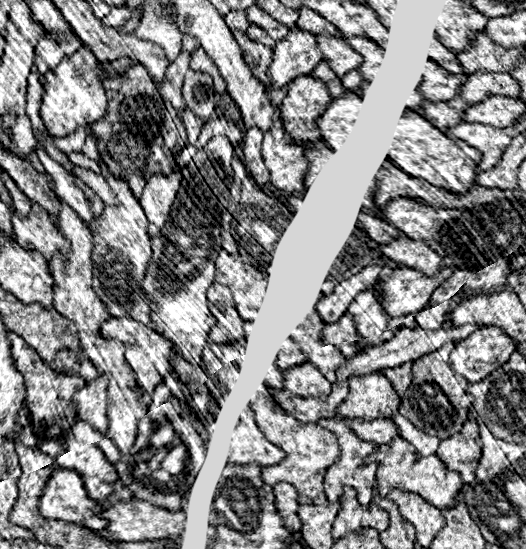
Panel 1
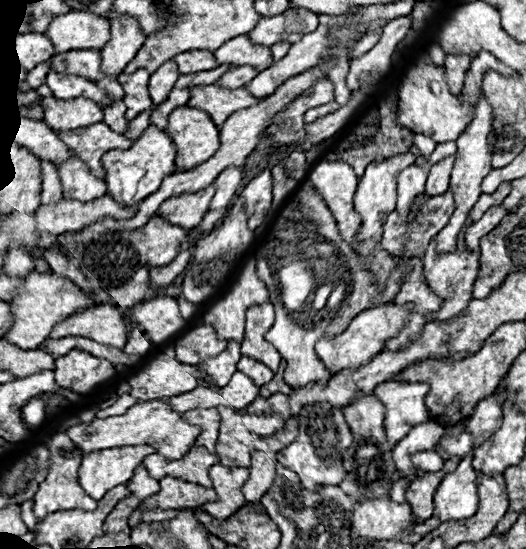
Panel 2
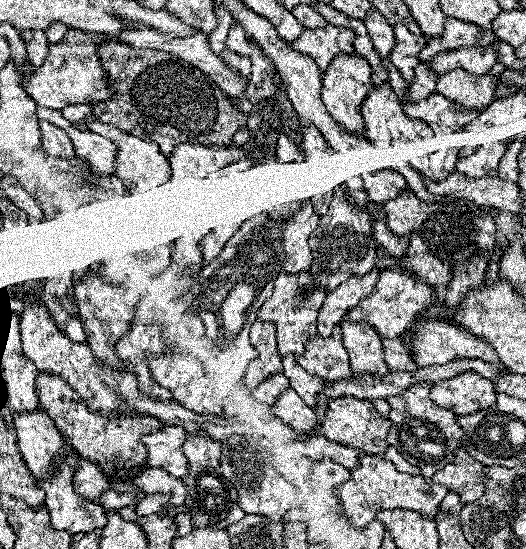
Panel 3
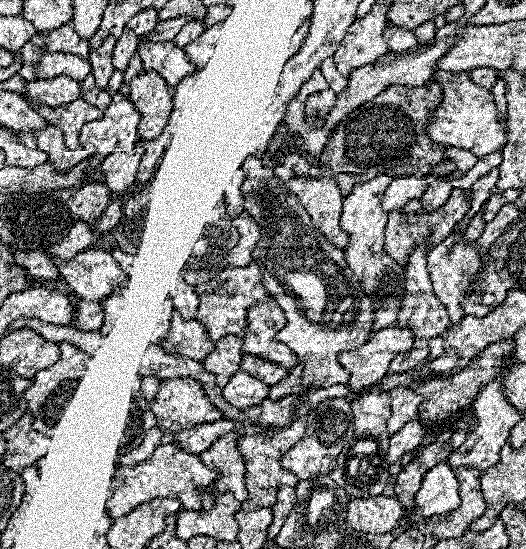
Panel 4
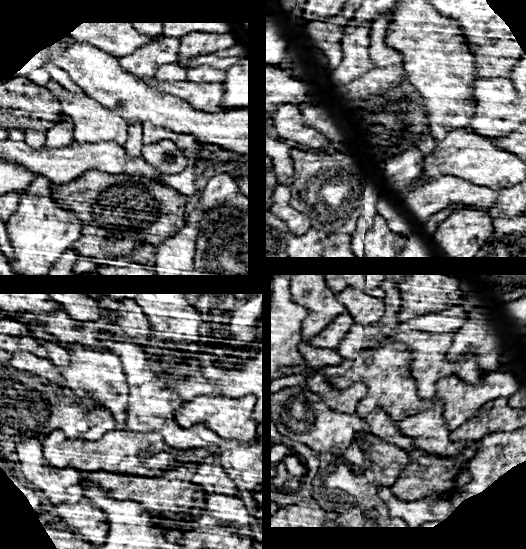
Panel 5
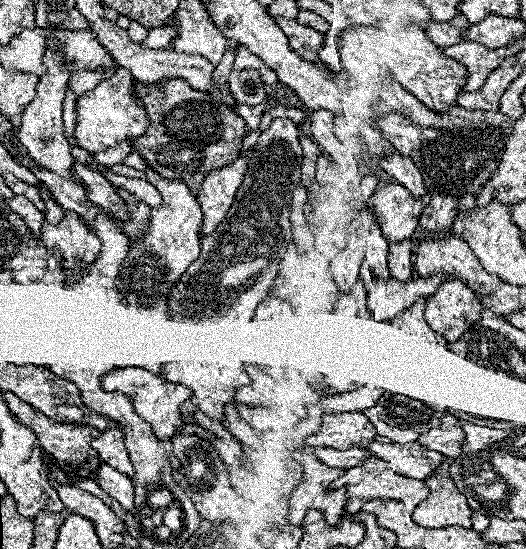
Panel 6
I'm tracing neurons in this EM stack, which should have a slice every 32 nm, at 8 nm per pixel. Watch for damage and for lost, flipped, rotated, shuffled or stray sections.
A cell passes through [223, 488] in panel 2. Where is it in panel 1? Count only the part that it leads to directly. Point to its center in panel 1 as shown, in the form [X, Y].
[318, 521]

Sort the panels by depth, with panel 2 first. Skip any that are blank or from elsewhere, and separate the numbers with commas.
2, 3, 4, 5, 6, 1

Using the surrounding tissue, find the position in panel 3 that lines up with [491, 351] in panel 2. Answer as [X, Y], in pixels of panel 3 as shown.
[76, 411]

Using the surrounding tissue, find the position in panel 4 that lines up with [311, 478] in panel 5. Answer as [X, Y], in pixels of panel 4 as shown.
[342, 487]

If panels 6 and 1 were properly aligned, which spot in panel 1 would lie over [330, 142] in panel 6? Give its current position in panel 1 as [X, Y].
[256, 166]

